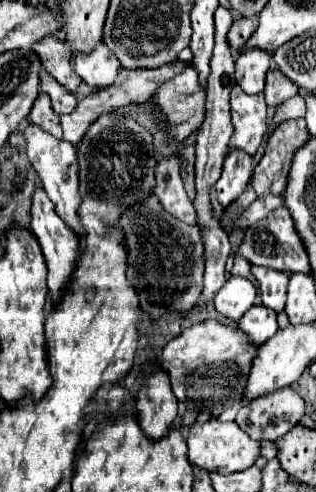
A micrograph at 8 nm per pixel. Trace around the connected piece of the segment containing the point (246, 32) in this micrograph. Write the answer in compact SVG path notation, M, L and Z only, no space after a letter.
M252 16L252 18L238 18L234 20L230 32L228 32L228 44L232 46L234 52L238 52L240 46L244 46L244 42L248 42L248 38L254 34L258 26L258 18Z

